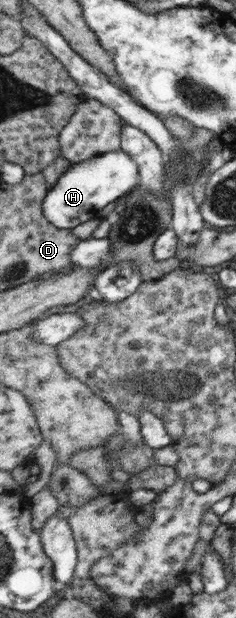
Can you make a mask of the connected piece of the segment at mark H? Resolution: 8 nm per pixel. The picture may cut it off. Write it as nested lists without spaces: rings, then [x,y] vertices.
[[[123,149],[91,157],[81,163],[73,162],[48,190],[43,203],[44,217],[58,229],[73,230],[81,223],[95,218],[95,213],[101,211],[107,203],[131,192],[139,184],[139,177],[140,166]]]

